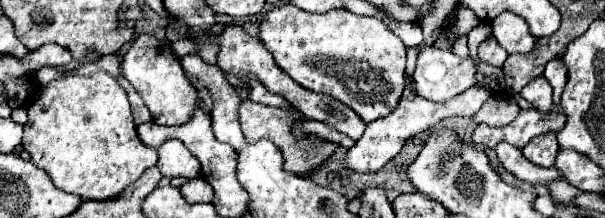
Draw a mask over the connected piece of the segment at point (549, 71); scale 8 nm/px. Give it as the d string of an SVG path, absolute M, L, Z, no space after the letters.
M553 59L553 61L549 61L547 67L545 67L543 77L551 83L551 87L553 87L553 101L555 101L555 105L559 105L563 87L565 87L567 82L567 68L562 60Z

